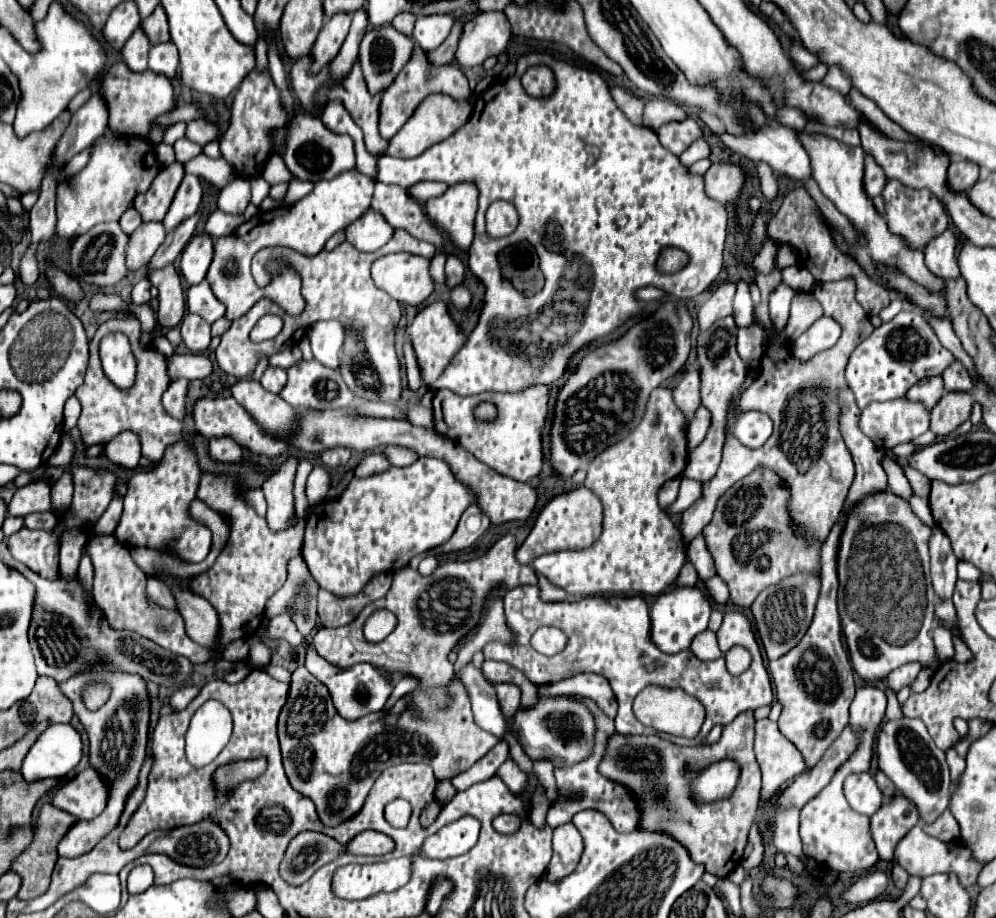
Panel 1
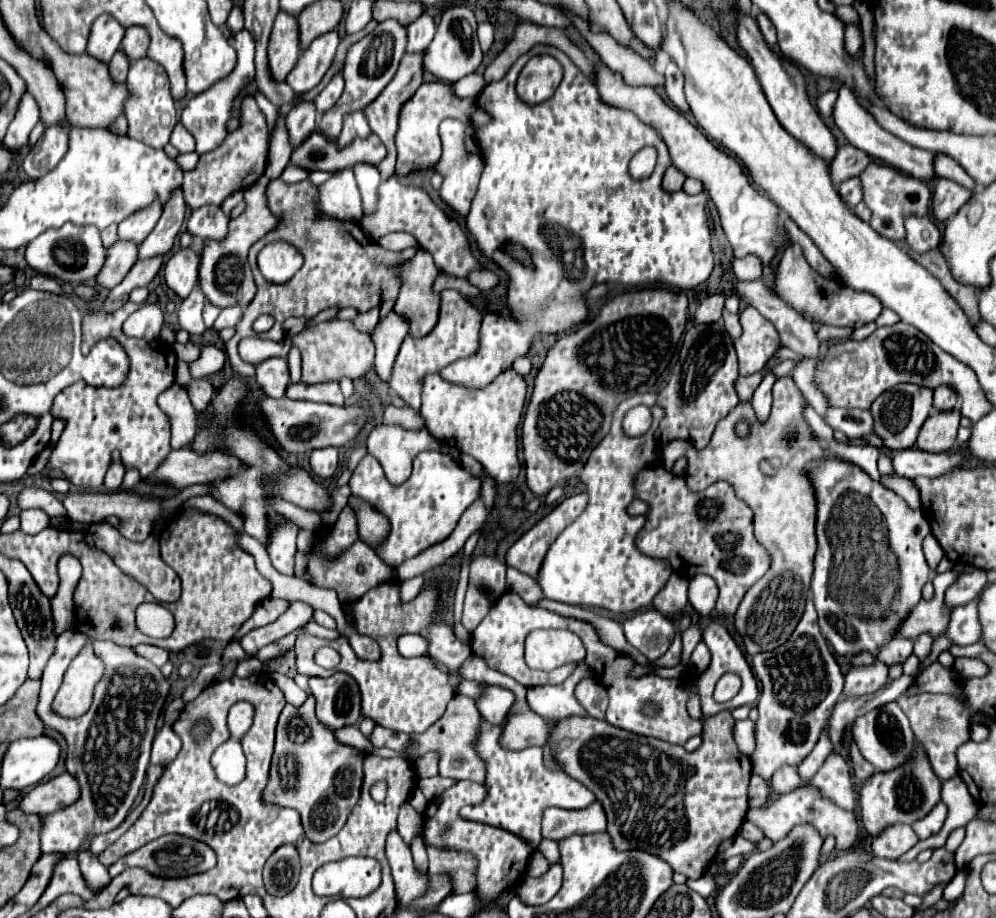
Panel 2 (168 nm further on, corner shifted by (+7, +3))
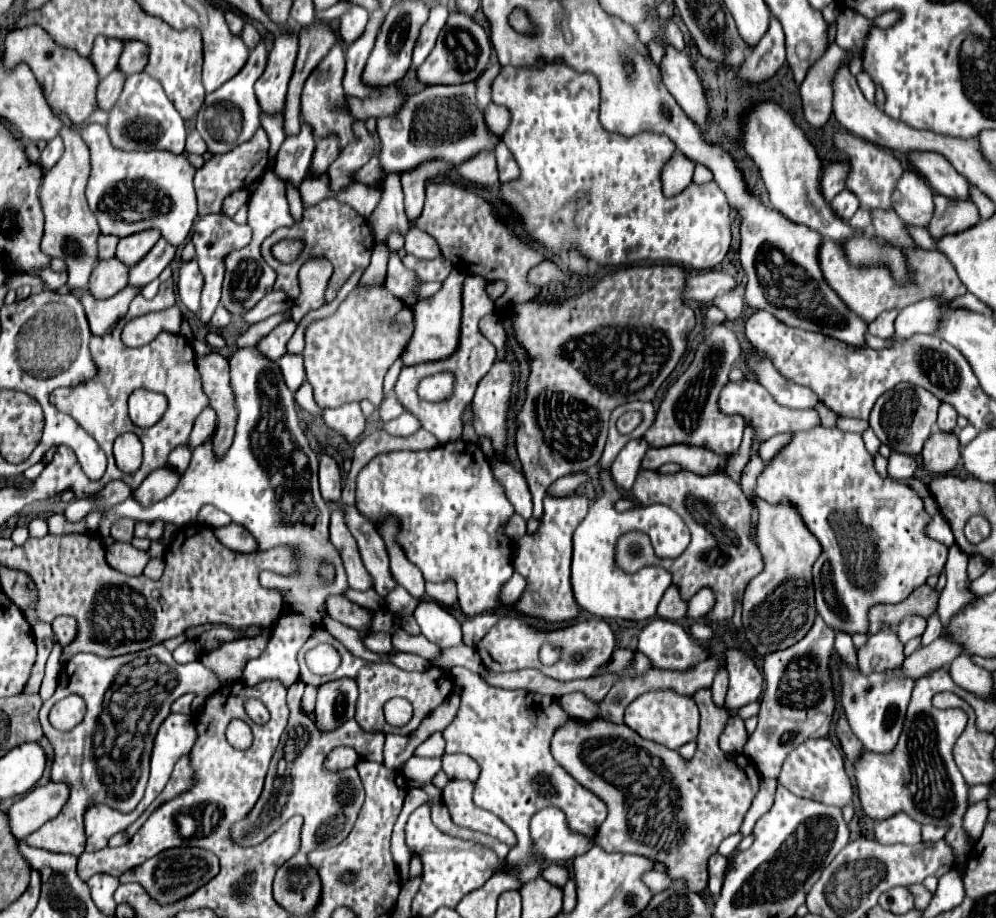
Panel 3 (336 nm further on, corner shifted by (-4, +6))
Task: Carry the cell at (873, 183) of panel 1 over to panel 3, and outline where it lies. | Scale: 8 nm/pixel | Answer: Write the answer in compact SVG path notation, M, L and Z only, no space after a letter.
M844 189L842 193L838 193L838 195L832 199L832 207L834 207L834 211L838 211L838 215L842 215L842 219L848 221L848 219L858 211L860 201L858 201L858 197L856 197L852 191Z

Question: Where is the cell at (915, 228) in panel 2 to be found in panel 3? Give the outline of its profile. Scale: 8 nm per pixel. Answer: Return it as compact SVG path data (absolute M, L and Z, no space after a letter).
M916 171L902 175L898 191L894 191L894 211L904 223L928 229L934 215L934 193Z

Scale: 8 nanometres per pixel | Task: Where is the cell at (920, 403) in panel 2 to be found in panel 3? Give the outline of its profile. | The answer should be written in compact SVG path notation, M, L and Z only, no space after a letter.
M898 383L894 389L886 391L874 405L870 413L870 427L874 429L876 437L886 443L892 451L918 455L922 451L924 441L930 437L932 427L936 423L940 399L930 391L916 387L912 383Z

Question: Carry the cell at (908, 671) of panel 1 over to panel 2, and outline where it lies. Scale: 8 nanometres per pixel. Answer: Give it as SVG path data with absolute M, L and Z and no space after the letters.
M893 638L891 642L887 642L887 646L879 648L877 658L881 662L885 662L887 666L895 664L895 662L905 662L905 658L913 652L913 640L905 640L905 638Z

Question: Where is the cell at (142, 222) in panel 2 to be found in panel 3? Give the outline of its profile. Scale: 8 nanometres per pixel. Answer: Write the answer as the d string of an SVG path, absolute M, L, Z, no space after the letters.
M148 229L148 231L122 237L118 243L116 257L122 259L128 267L132 267L134 263L138 263L138 259L142 259L142 255L146 255L146 251L150 251L156 245L158 239L160 239L160 231L156 229Z

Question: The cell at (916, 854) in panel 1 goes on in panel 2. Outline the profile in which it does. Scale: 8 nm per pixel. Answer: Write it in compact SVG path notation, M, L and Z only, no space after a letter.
M909 824L887 826L873 838L873 854L879 858L899 858L917 844L917 834Z

